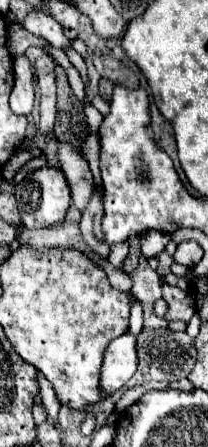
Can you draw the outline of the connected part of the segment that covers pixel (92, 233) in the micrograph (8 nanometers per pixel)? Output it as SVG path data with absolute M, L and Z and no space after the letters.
M95 192L87 210L83 212L83 218L81 218L81 232L83 232L83 238L87 240L87 244L99 254L99 256L109 256L111 248L109 244L105 242L103 238L103 230L101 230L101 218L103 218L103 198Z

